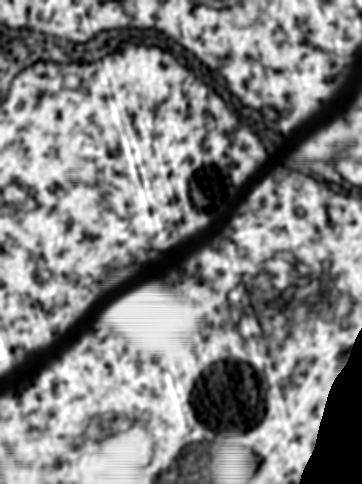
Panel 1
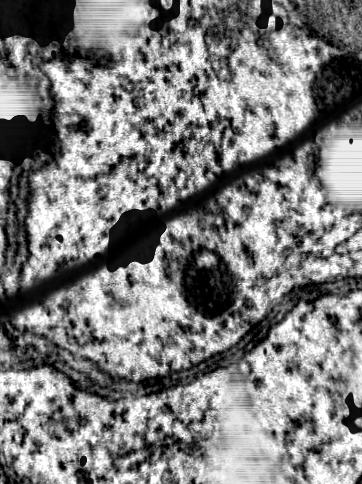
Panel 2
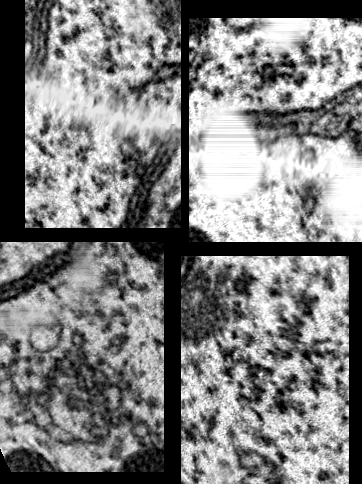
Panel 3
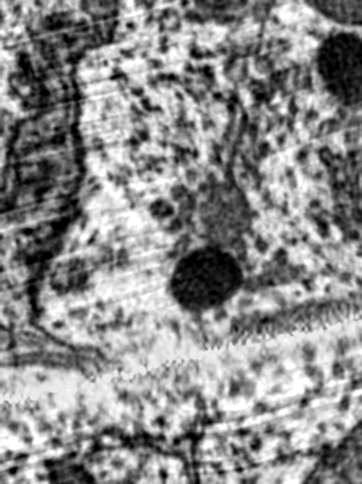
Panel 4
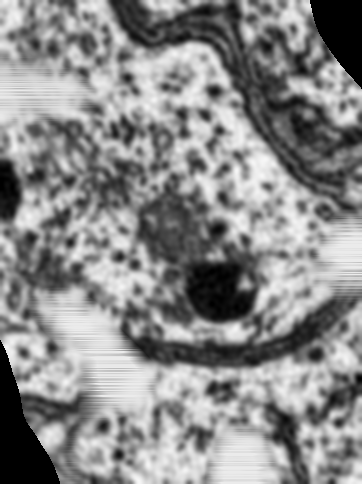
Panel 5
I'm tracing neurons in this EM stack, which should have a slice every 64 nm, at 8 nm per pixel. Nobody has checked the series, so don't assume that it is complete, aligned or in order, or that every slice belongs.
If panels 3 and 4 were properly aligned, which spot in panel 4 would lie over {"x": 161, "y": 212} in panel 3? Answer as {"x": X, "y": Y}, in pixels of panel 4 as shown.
{"x": 224, "y": 316}

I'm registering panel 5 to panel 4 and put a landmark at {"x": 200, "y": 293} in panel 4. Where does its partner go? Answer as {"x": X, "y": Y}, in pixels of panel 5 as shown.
{"x": 235, "y": 308}

